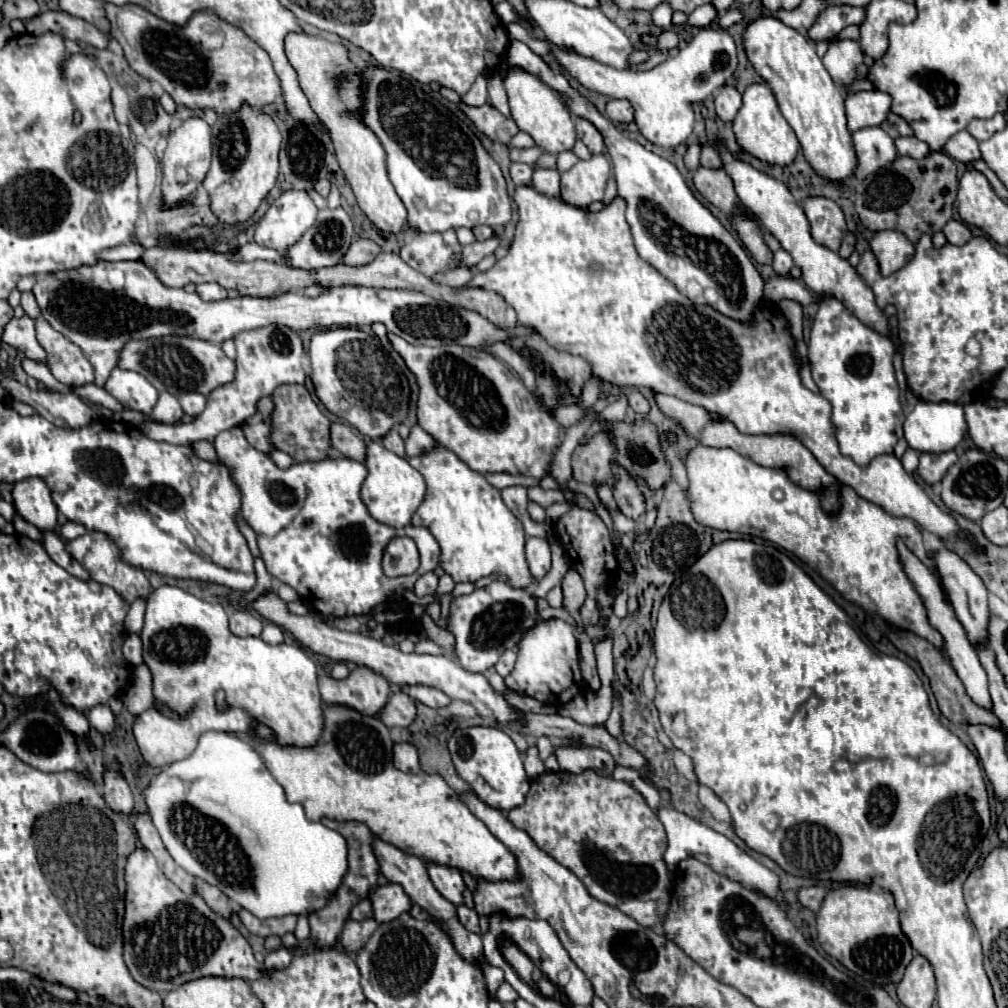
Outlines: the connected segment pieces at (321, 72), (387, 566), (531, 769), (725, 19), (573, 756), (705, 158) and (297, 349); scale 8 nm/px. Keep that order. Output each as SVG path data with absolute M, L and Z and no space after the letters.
M290 33L286 37L286 55L292 67L298 71L300 87L304 89L314 113L330 131L338 163L354 189L360 209L380 231L418 233L410 229L408 211L388 179L384 147L380 145L376 135L360 121L360 89L356 89L356 85L360 85L360 77L356 77L356 65L350 61L346 47L330 43L318 35Z
M394 537L384 549L382 569L388 577L410 575L418 569L418 549L410 537Z
M530 745L528 751L524 753L524 771L526 771L526 775L530 779L534 779L534 777L538 777L538 775L542 775L546 771L544 761L540 759L536 745Z
M728 9L725 13L719 16L719 26L726 29L733 24L742 22L744 19L743 13L738 9Z
M558 747L554 753L558 757L560 769L570 773L582 773L586 769L592 769L608 777L616 767L614 757L600 747Z
M704 145L702 147L702 155L700 155L700 165L712 167L712 169L720 169L722 167L722 159L720 159L720 155L714 149Z
M266 325L252 331L242 331L234 337L236 343L236 377L234 381L216 387L208 395L206 409L192 421L182 425L164 425L164 423L142 423L140 431L146 437L156 441L168 441L172 445L192 445L194 441L214 443L216 435L242 425L254 411L256 401L264 395L272 395L278 385L284 383L304 383L302 369L302 341L298 333L282 325Z

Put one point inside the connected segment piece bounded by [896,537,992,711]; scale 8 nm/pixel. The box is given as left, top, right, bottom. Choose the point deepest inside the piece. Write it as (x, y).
(958, 650)

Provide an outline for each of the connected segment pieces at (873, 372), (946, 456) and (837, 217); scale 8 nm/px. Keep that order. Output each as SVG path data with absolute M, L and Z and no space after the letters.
M826 297L816 313L808 341L812 379L832 405L832 425L840 453L866 467L874 457L888 455L902 439L904 409L894 371L894 343L862 325L838 299Z
M946 451L946 453L922 453L920 455L920 467L918 467L918 475L924 483L934 485L940 483L944 473L956 463L956 453L954 451Z
M808 197L804 199L804 213L810 221L810 233L816 243L838 251L846 221L842 209L824 197Z

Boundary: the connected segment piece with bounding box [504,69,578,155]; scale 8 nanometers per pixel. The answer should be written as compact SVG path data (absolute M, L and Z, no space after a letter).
M510 69L504 77L504 87L508 93L512 119L516 121L520 131L526 131L536 141L536 145L546 153L558 155L562 151L572 151L574 143L578 141L576 125L574 125L570 113L566 111L566 107L562 105L562 101L558 99L558 95L552 93L552 89L548 89L548 85L538 81L538 77L524 73L522 69Z

